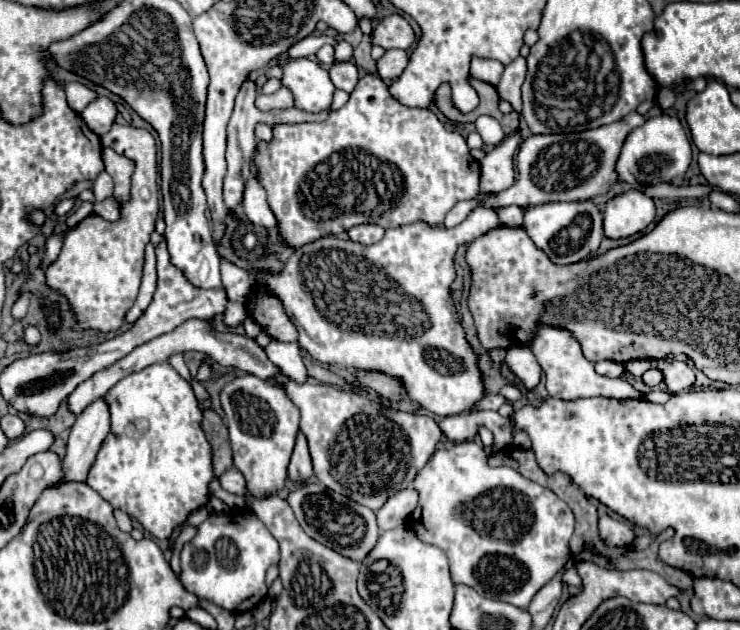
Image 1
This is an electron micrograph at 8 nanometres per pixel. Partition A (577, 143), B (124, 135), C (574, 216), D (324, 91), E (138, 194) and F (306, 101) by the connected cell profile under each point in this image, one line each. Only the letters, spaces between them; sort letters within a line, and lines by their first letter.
A
B E
C
D F

